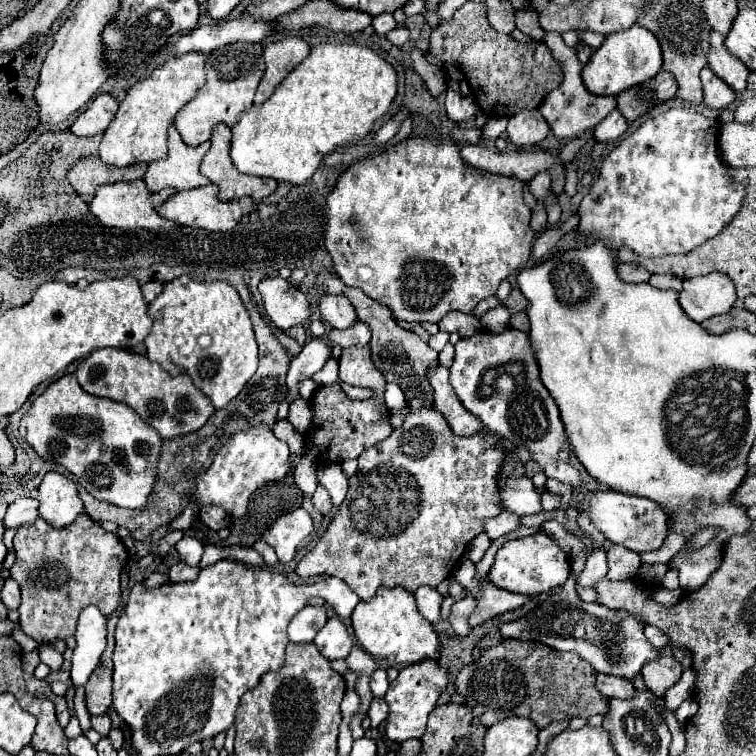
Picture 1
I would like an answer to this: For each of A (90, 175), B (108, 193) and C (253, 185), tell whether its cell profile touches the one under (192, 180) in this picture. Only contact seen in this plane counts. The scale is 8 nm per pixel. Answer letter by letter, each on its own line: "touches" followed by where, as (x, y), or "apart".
A: touches (145, 171)
B: touches (147, 187)
C: touches (201, 163)

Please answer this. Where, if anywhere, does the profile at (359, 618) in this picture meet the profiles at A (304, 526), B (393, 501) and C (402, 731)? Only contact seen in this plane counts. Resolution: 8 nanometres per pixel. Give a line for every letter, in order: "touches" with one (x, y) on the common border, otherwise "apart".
A: apart
B: touches (388, 587)
C: touches (419, 661)

